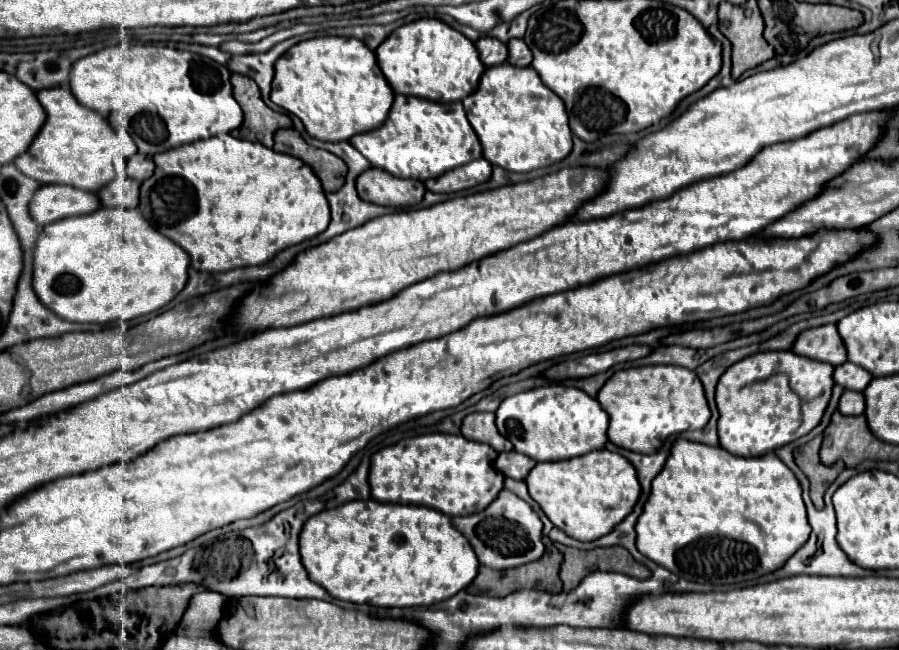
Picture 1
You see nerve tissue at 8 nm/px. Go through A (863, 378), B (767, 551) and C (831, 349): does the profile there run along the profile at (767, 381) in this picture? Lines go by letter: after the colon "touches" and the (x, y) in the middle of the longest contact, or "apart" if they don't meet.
A: touches (832, 376)
B: touches (744, 456)
C: touches (812, 358)

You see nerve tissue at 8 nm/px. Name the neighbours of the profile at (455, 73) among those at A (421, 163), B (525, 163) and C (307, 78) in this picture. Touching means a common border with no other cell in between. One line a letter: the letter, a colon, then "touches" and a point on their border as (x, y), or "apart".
A: touches (427, 99)
B: touches (476, 86)
C: touches (383, 73)

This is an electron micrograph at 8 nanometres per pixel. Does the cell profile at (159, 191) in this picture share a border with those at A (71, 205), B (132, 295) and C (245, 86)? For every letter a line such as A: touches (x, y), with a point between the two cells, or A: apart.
A: apart
B: touches (165, 235)
C: touches (254, 141)

